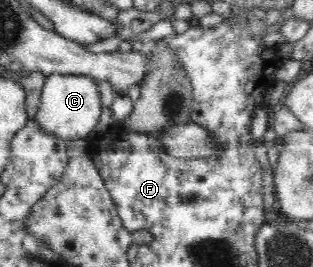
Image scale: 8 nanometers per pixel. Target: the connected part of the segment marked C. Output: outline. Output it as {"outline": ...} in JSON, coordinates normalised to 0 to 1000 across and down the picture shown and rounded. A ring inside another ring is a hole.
{"outline":[[[157,281],[141,303],[121,419],[109,449],[125,476],[195,524],[268,524],[316,461],[329,412],[313,307],[268,281]]]}

